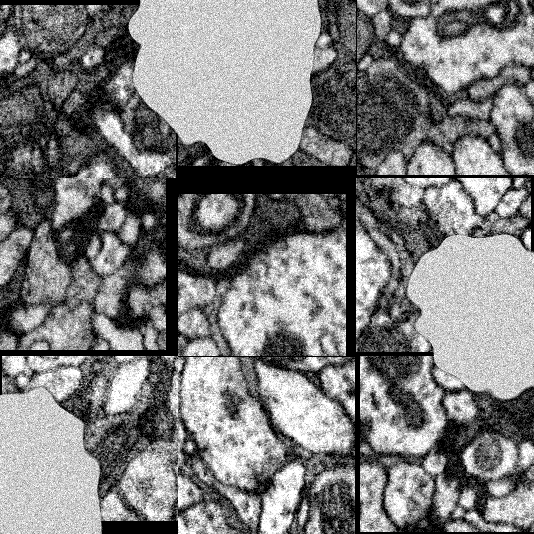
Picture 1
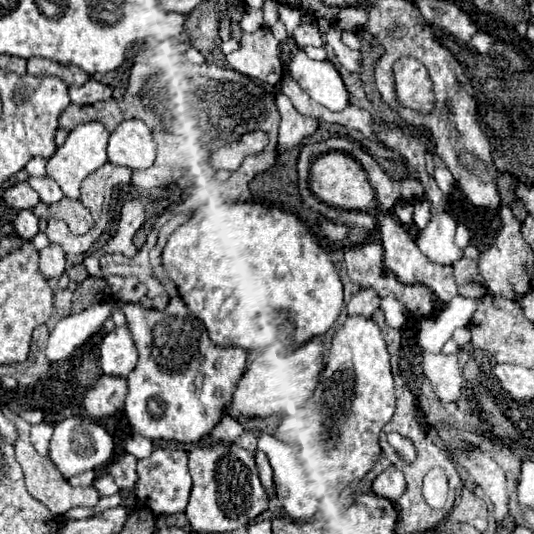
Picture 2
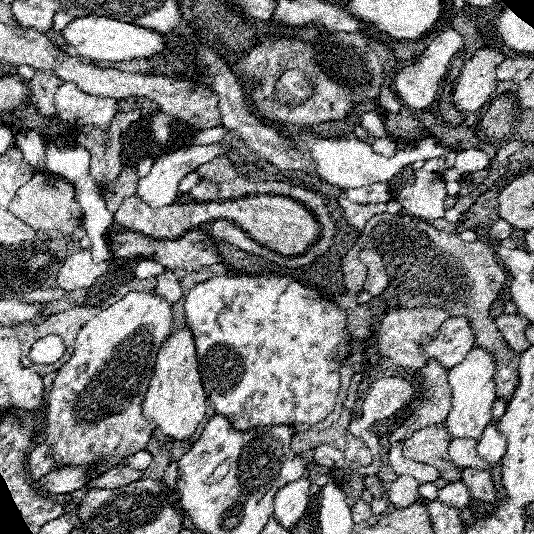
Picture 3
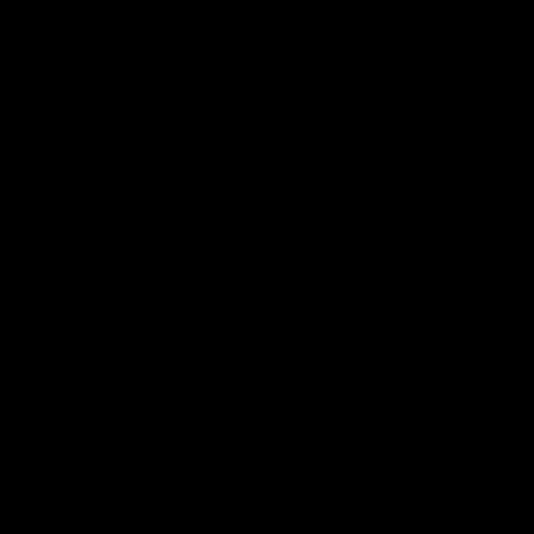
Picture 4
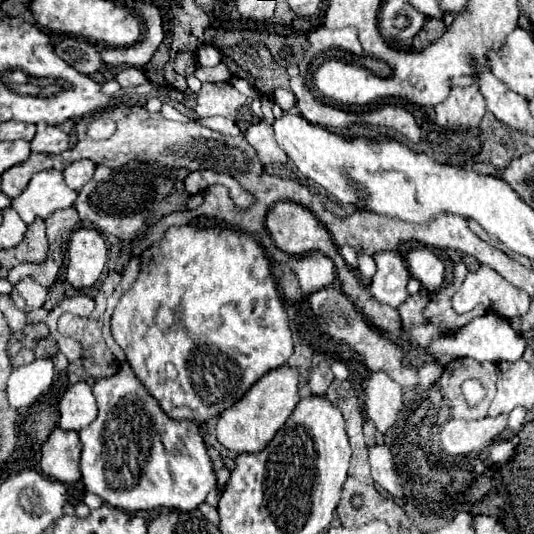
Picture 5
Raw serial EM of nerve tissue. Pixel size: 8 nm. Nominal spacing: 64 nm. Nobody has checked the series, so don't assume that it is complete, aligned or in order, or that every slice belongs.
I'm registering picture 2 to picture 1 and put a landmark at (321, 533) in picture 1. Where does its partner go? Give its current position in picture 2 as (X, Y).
(250, 509)

